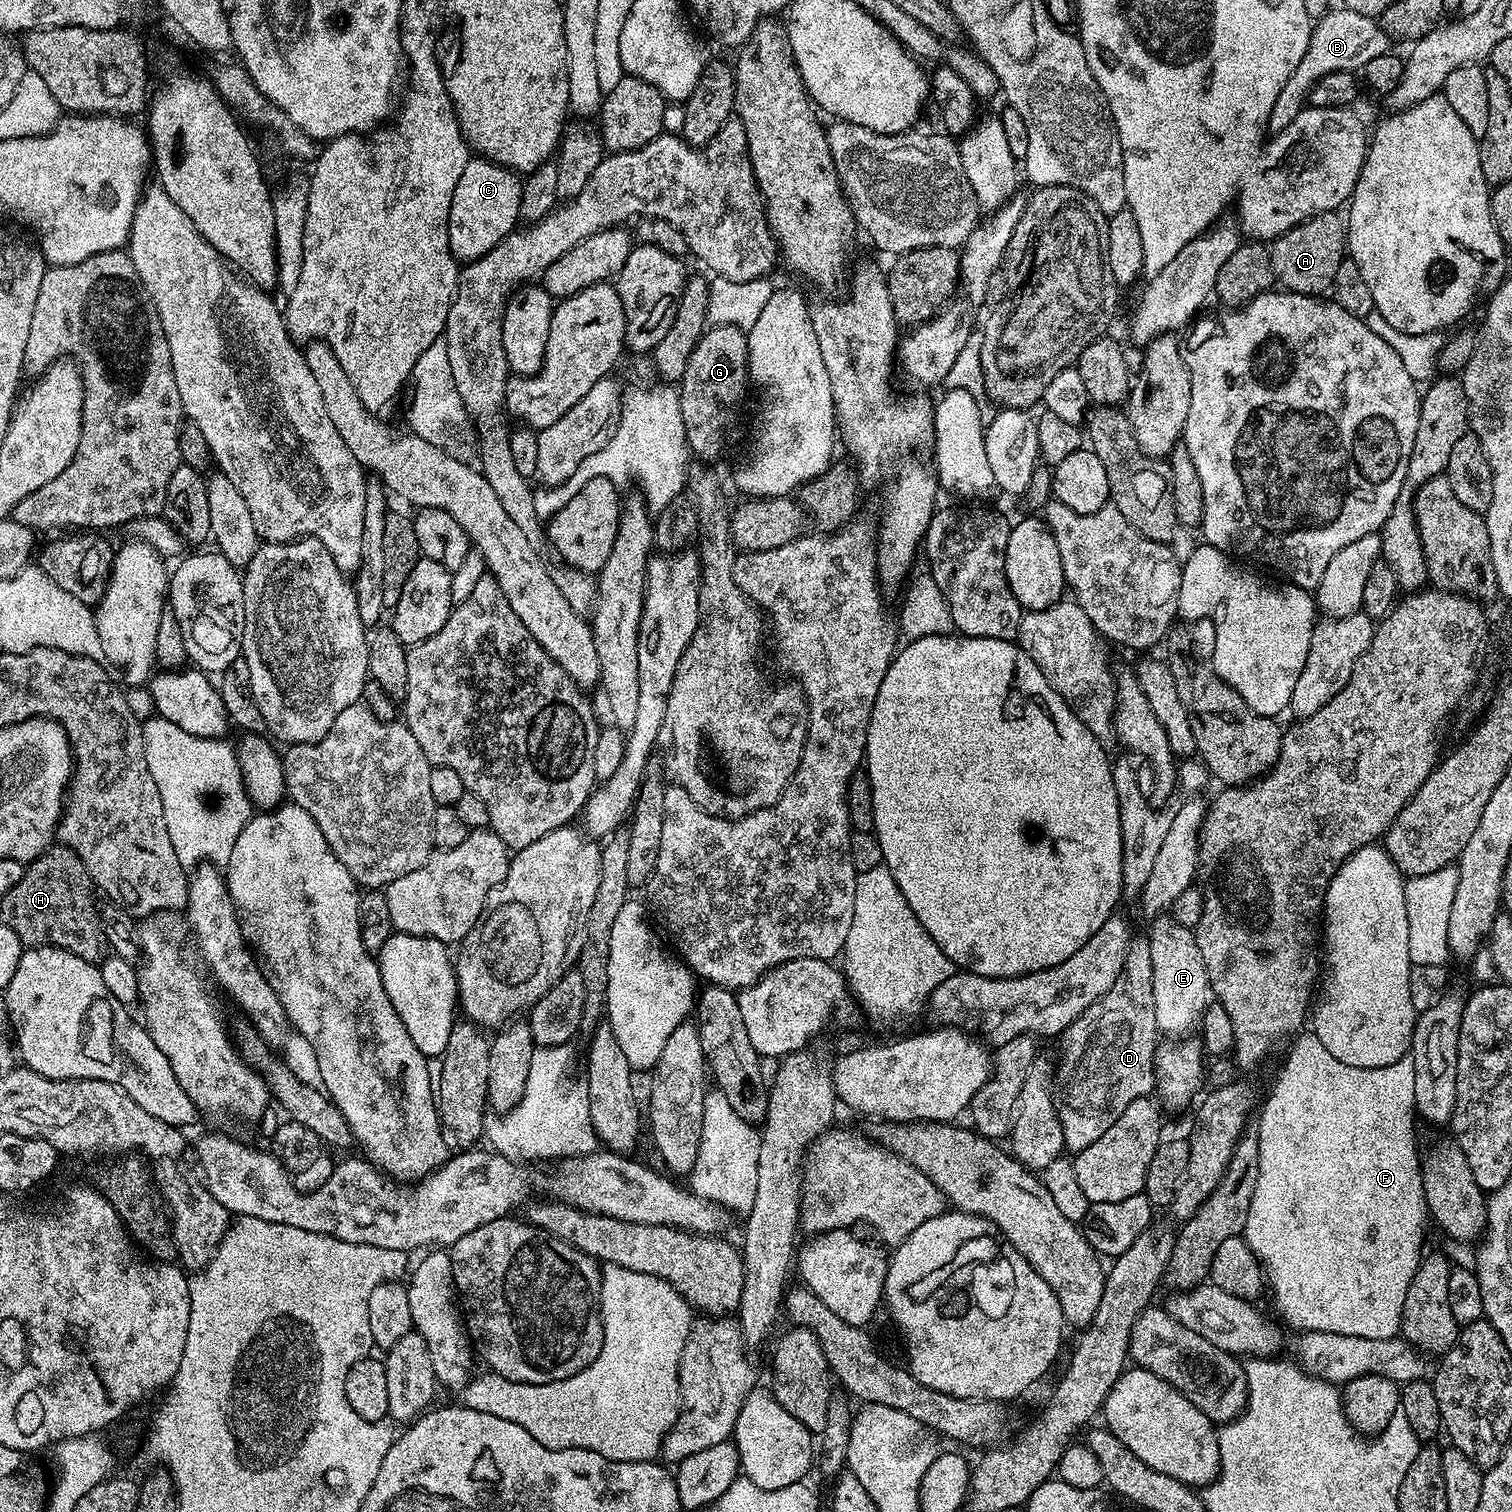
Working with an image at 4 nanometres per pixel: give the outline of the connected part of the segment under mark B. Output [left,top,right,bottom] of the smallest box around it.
[1266,6,1392,135]

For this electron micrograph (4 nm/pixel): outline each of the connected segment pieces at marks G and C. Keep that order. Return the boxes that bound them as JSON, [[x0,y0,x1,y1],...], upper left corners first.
[[678,324,748,462],[448,155,523,261]]

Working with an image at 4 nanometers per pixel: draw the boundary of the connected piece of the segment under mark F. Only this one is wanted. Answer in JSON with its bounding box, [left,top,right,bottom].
[1242,1034,1430,1338]

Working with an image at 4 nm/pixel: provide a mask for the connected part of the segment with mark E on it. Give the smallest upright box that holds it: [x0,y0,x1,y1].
[1146,914,1210,1038]

